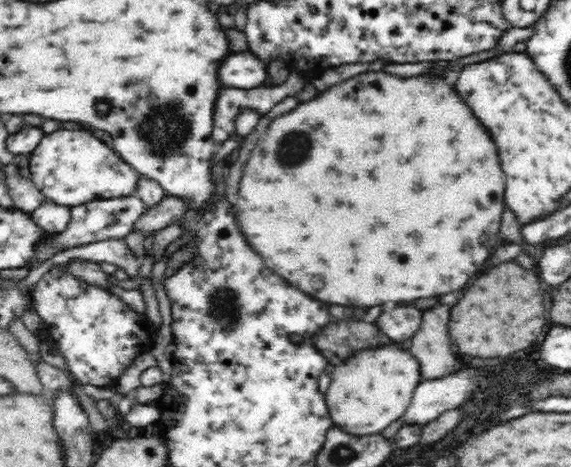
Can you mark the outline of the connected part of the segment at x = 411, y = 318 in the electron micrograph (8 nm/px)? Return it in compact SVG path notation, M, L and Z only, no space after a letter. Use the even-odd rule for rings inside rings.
M398 306L378 318L378 326L396 342L408 340L416 334L422 322L422 310L412 306Z

